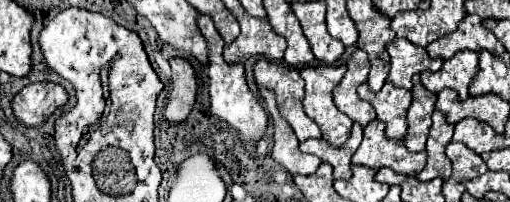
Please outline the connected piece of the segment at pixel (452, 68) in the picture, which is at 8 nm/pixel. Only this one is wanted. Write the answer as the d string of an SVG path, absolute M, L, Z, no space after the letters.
M469 49L455 53L455 57L451 57L449 61L443 63L441 71L437 71L437 73L423 71L421 83L427 91L433 91L433 93L439 93L441 89L451 87L459 93L461 99L467 99L469 83L477 75L477 59L479 59L477 53L469 51Z

